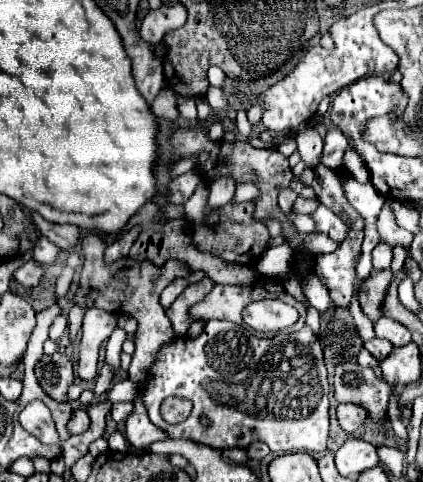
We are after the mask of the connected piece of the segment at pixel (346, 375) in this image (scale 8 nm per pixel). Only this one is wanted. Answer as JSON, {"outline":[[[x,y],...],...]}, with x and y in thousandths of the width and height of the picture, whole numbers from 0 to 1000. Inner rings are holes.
{"outline":[[[837,751],[794,759],[794,776],[790,776],[794,830],[861,842],[884,876],[898,876],[913,867],[922,813],[927,813],[927,801],[889,784],[884,768],[875,763],[856,763]]]}

